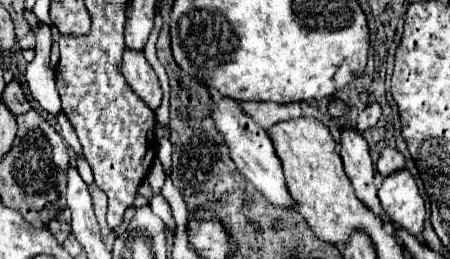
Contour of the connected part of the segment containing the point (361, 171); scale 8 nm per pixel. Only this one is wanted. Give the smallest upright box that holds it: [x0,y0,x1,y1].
[339,126,387,220]

